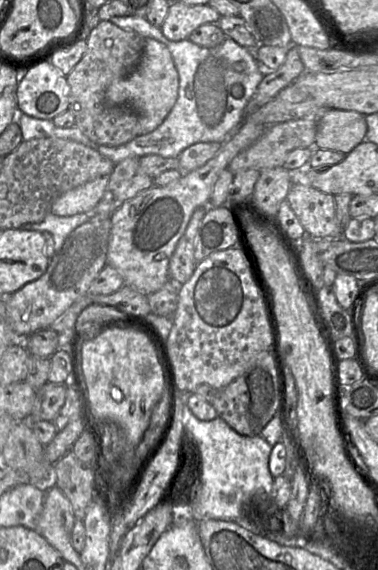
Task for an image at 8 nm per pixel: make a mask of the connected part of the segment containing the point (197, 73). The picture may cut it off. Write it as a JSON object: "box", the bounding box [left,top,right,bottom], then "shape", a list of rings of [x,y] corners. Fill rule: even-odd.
{"box":[16,17,266,165],"shape":[[[112,17],[110,22],[124,30],[134,31],[144,39],[156,39],[168,47],[179,75],[178,97],[168,116],[152,132],[139,135],[124,145],[112,147],[93,142],[76,126],[61,128],[53,120],[19,113],[16,122],[21,128],[24,141],[48,137],[76,141],[97,150],[116,165],[126,158],[141,158],[146,155],[178,158],[183,150],[196,143],[223,144],[240,126],[245,119],[245,108],[266,72],[252,50],[239,45],[230,37],[212,48],[197,45],[188,39],[171,41],[165,37],[161,28],[152,25],[145,17]]]}

